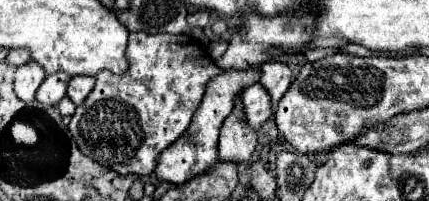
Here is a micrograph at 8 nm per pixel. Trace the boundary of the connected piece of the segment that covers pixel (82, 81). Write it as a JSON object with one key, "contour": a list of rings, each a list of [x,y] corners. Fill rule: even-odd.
{"contour":[[[73,77],[67,89],[67,97],[75,105],[81,105],[87,99],[87,95],[93,91],[93,87],[95,87],[95,77]]]}

